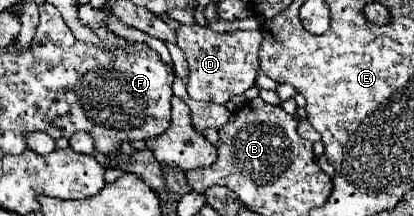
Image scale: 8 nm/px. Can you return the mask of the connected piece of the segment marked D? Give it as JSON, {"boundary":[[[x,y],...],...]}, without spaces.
{"boundary":[[[182,26],[178,32],[178,48],[182,48],[188,66],[190,66],[190,80],[188,80],[188,94],[198,101],[208,101],[226,104],[230,98],[244,94],[250,86],[254,86],[258,66],[258,50],[262,46],[262,32],[228,32],[220,34],[212,28],[196,26]]]}

